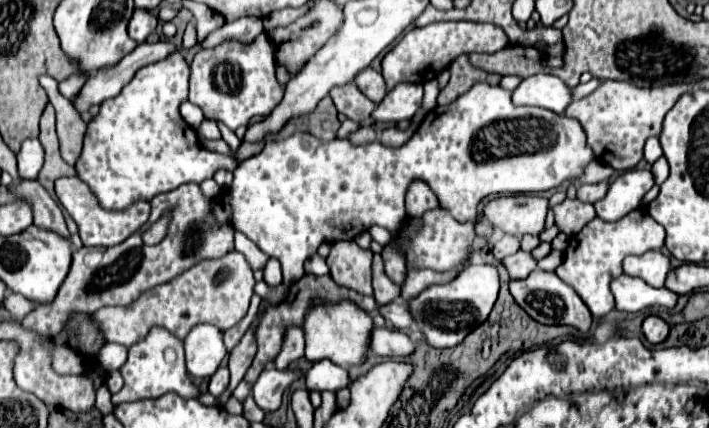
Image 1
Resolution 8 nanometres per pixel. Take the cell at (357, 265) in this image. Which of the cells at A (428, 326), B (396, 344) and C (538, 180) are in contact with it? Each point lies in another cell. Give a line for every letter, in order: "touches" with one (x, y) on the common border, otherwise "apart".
A: apart
B: apart
C: touches (341, 240)

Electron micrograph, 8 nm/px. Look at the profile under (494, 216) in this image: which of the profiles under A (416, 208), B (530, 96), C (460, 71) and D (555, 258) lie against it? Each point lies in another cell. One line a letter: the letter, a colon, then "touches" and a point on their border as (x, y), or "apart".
A: apart
B: apart
C: apart
D: apart

